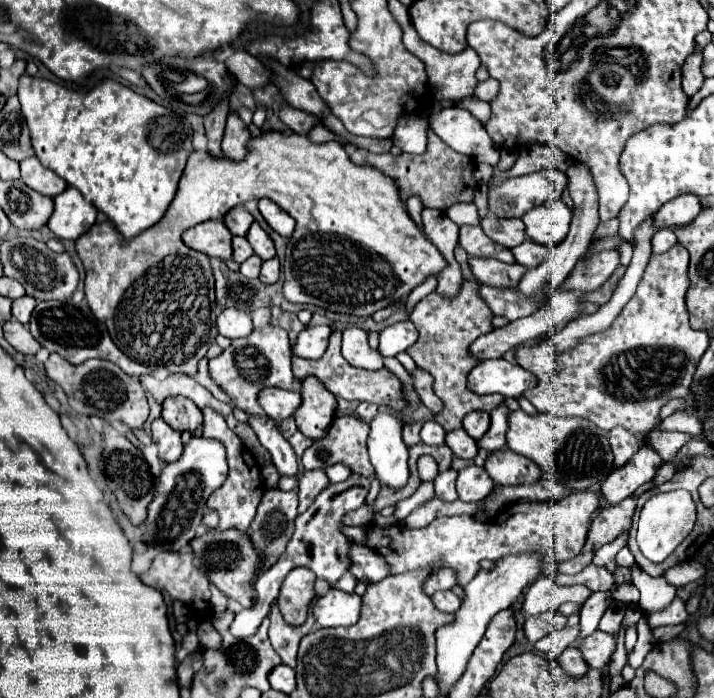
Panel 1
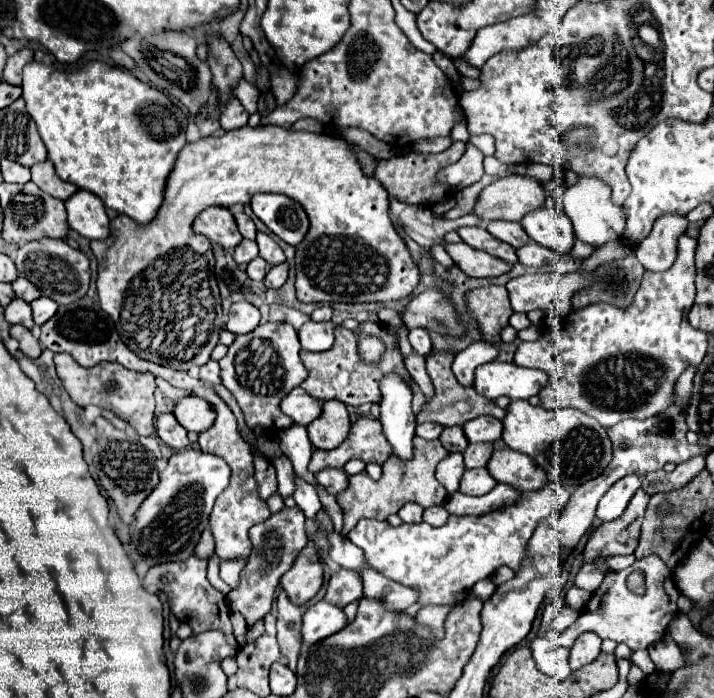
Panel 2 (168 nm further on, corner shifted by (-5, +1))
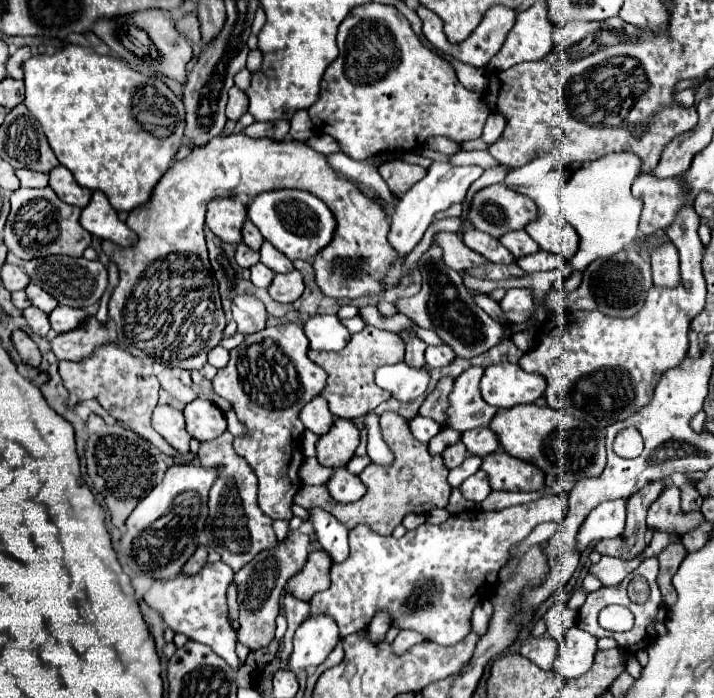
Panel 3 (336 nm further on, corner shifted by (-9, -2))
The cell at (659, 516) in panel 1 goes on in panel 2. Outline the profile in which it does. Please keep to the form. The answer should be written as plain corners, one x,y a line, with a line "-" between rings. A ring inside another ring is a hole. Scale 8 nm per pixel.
645,556
641,560
635,560
635,564
631,564
627,570
619,570
619,572
609,572
605,576
605,580
601,582
601,586
597,588
597,592
591,594
589,602
585,604
583,612
579,614
579,618
567,628
563,630
557,640
559,644
563,644
565,648
571,648
571,644
577,640
579,634
583,632
595,632
601,638
611,638
615,642
625,642
631,650
639,650
639,648
647,648
653,642
661,640
665,636
667,624
675,618
677,614
677,598
679,598
679,590
673,584
671,572
667,572
667,566
659,560
659,556
-
633,570
643,570
645,572
645,584
647,584
647,592
643,596
635,596
627,590
625,580

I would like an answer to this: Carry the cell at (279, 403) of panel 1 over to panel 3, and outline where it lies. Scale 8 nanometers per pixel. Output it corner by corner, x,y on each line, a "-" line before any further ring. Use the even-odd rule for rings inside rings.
319,395
315,399
311,399
299,413
299,419
303,421
303,425
313,431
315,435
323,435
331,429
333,425
333,415
327,407
327,401
321,399

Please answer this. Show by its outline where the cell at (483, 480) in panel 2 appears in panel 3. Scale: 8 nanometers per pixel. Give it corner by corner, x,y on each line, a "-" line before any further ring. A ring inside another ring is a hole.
477,471
475,475
467,477
463,483
461,483
461,493
465,499
473,501
473,503
481,503
489,493
491,493
491,487
489,487
489,477
485,475
485,471

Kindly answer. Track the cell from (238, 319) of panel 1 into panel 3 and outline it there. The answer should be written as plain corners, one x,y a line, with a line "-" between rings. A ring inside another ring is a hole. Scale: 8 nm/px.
239,295
233,299
233,319
237,323
237,331
243,335
257,333
265,327
267,313
265,305
253,295

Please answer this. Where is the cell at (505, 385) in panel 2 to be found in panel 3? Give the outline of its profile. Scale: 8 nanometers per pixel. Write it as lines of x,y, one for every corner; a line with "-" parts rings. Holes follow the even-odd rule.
513,363
491,365
485,369
481,379
483,399
499,409
533,403
543,397
545,389
547,383
541,375
527,373

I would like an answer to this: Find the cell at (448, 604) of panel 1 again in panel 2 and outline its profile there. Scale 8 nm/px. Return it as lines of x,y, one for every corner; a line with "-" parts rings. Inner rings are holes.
425,606
417,612
417,624
427,626
435,636
443,636
443,620
447,618
451,606

